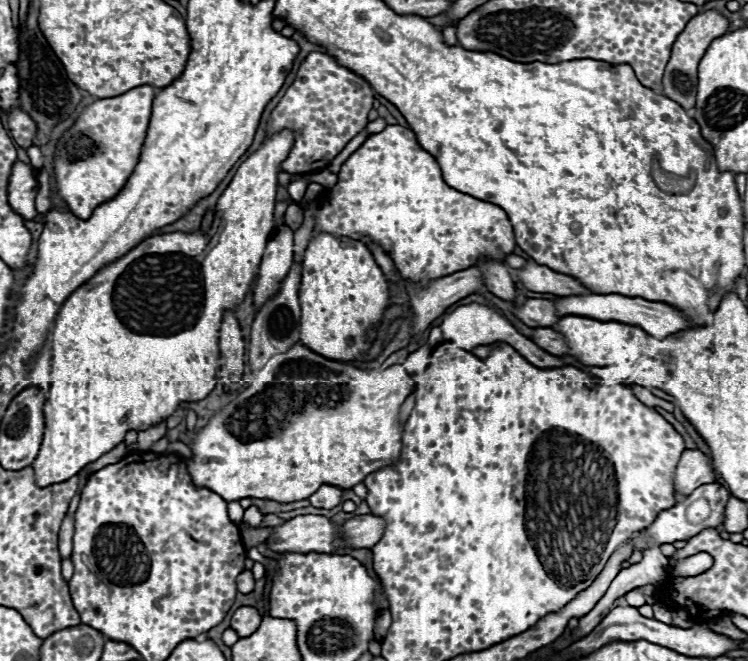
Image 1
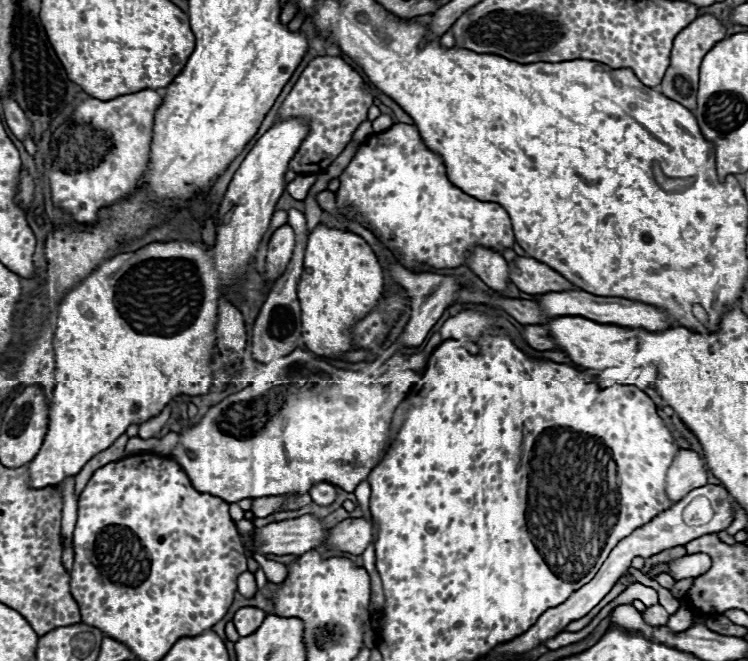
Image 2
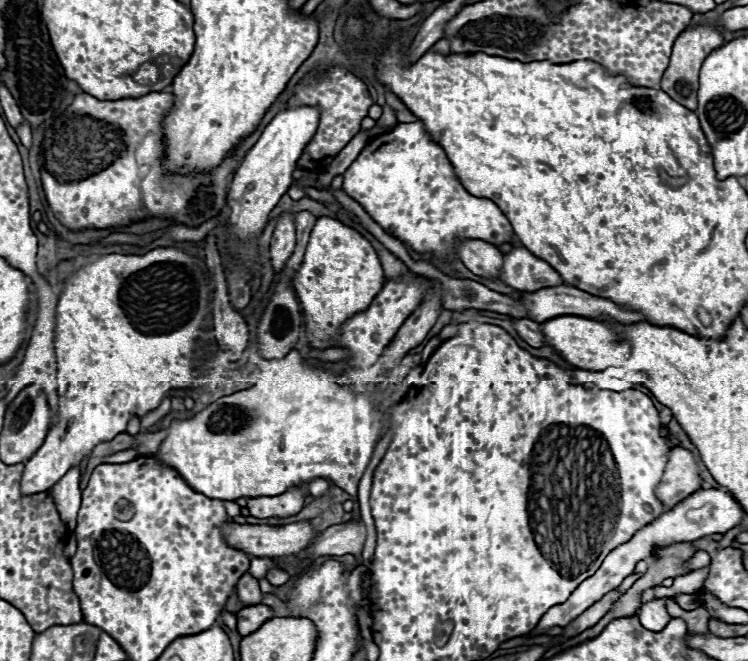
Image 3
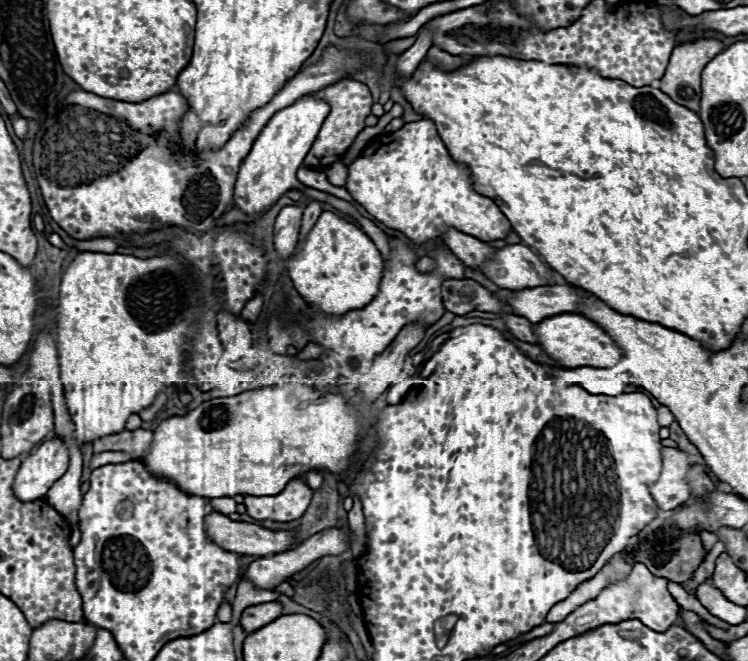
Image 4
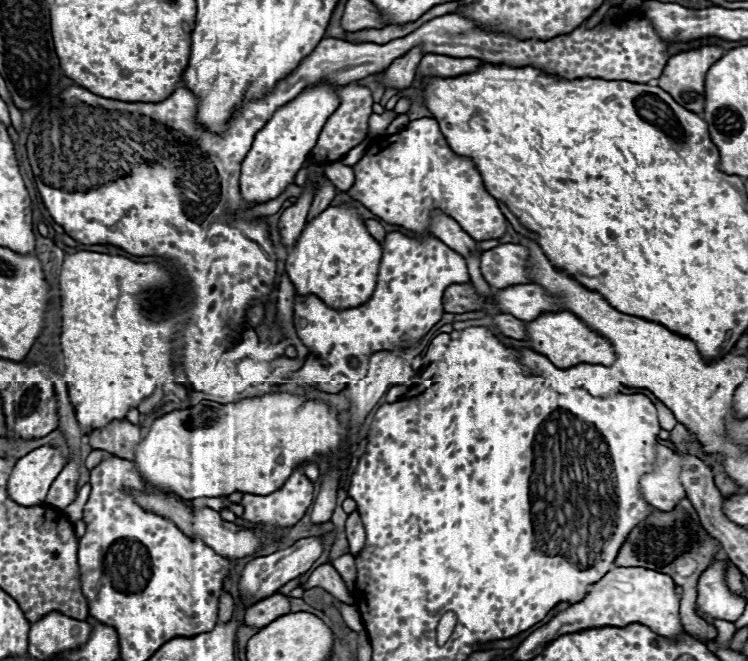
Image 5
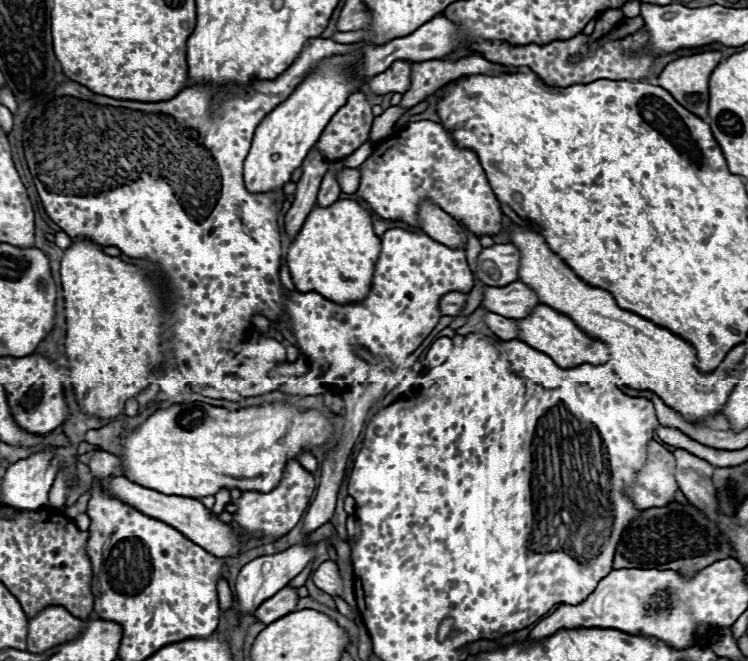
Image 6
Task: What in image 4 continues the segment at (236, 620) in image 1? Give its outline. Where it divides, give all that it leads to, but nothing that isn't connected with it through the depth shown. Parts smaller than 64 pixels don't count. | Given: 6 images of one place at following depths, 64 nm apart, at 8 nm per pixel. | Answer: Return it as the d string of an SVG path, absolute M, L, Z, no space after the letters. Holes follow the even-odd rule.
M264 602L264 604L248 606L242 612L240 626L246 632L254 632L256 628L262 628L264 624L270 624L272 620L276 620L276 616L280 616L280 614L282 614L282 604L280 602Z

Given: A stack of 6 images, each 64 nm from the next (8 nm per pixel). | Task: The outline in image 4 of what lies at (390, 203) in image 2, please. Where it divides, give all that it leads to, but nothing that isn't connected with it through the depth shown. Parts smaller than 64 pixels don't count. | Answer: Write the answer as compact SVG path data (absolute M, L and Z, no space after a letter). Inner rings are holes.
M432 120L408 122L390 134L378 134L362 154L348 166L346 190L376 220L400 230L416 244L428 240L442 242L446 226L470 234L482 242L504 240L510 224L492 198L482 196L472 186L472 174L464 164L452 160L440 140Z

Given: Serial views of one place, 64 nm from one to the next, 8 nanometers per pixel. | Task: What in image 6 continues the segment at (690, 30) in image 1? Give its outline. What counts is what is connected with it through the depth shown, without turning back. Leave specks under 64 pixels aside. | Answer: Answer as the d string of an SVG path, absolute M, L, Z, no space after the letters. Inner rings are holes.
M704 52L686 56L670 62L656 84L668 90L678 104L696 114L698 118L708 116L708 80L714 68L720 64L720 52Z

